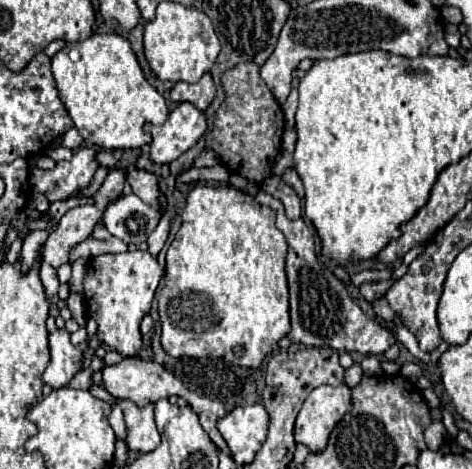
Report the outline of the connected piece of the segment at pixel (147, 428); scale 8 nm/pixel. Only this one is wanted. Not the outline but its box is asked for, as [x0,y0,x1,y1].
[117,400,159,452]

